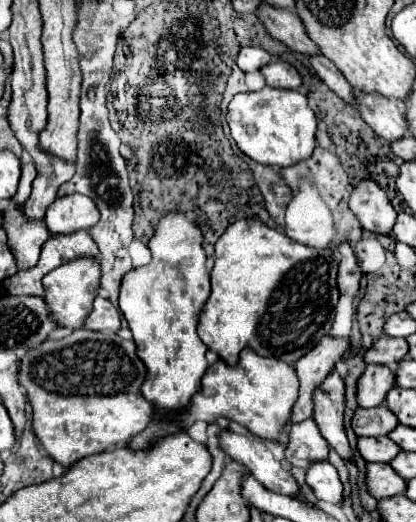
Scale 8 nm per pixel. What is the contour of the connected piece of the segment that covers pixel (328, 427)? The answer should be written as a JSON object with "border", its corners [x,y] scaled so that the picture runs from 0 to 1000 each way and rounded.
{"border":[[[800,709],[767,747],[757,747],[752,801],[786,851],[829,881],[849,885],[849,862],[829,835],[825,785],[829,785],[829,736]]]}

